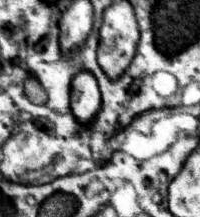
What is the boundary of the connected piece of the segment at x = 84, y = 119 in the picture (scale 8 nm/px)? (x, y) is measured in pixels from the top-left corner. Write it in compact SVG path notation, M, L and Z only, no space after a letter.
M77 73L71 89L71 111L81 125L91 125L101 109L101 93L91 73Z

